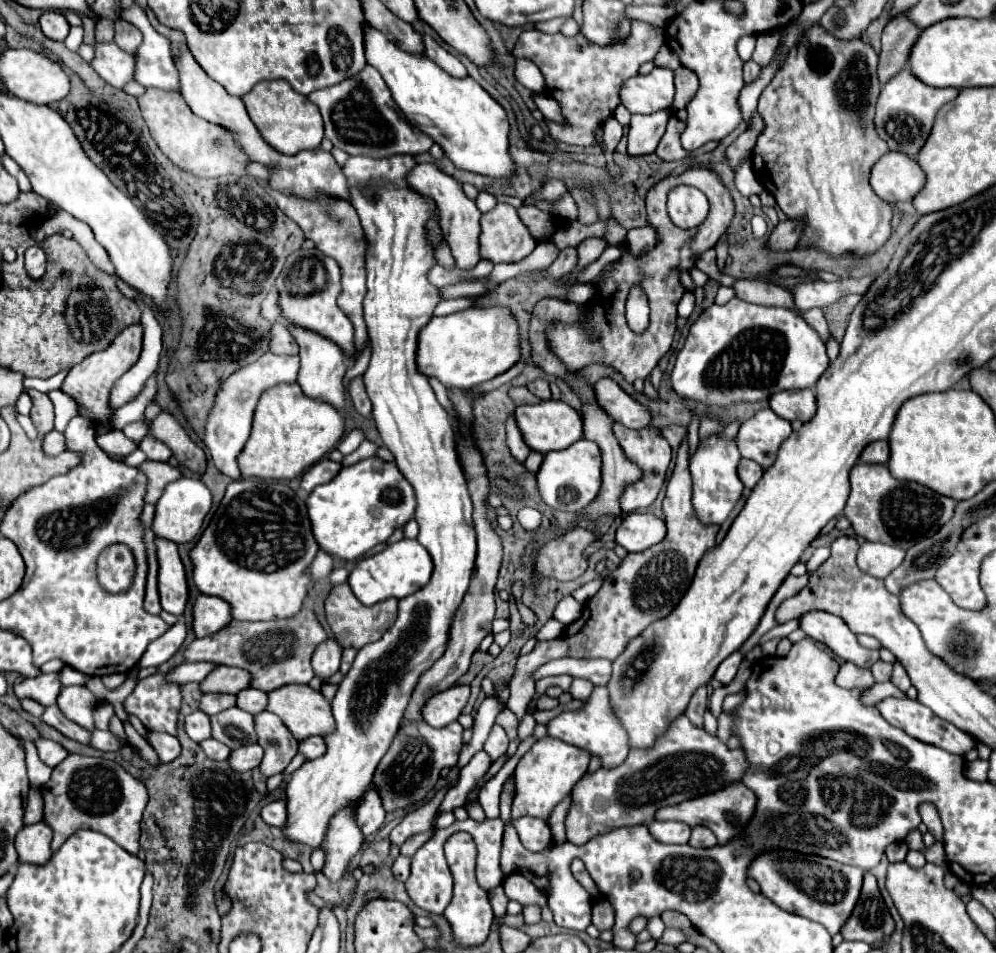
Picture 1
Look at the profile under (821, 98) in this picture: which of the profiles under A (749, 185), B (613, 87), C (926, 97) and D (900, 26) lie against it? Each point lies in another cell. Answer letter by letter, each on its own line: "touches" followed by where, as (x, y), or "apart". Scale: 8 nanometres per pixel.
A: touches (755, 175)
B: apart
C: touches (874, 121)
D: touches (877, 71)

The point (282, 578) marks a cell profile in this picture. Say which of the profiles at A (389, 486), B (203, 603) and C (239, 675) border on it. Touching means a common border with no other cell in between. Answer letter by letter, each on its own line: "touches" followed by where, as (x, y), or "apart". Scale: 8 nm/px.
A: touches (311, 523)
B: touches (223, 600)
C: apart

